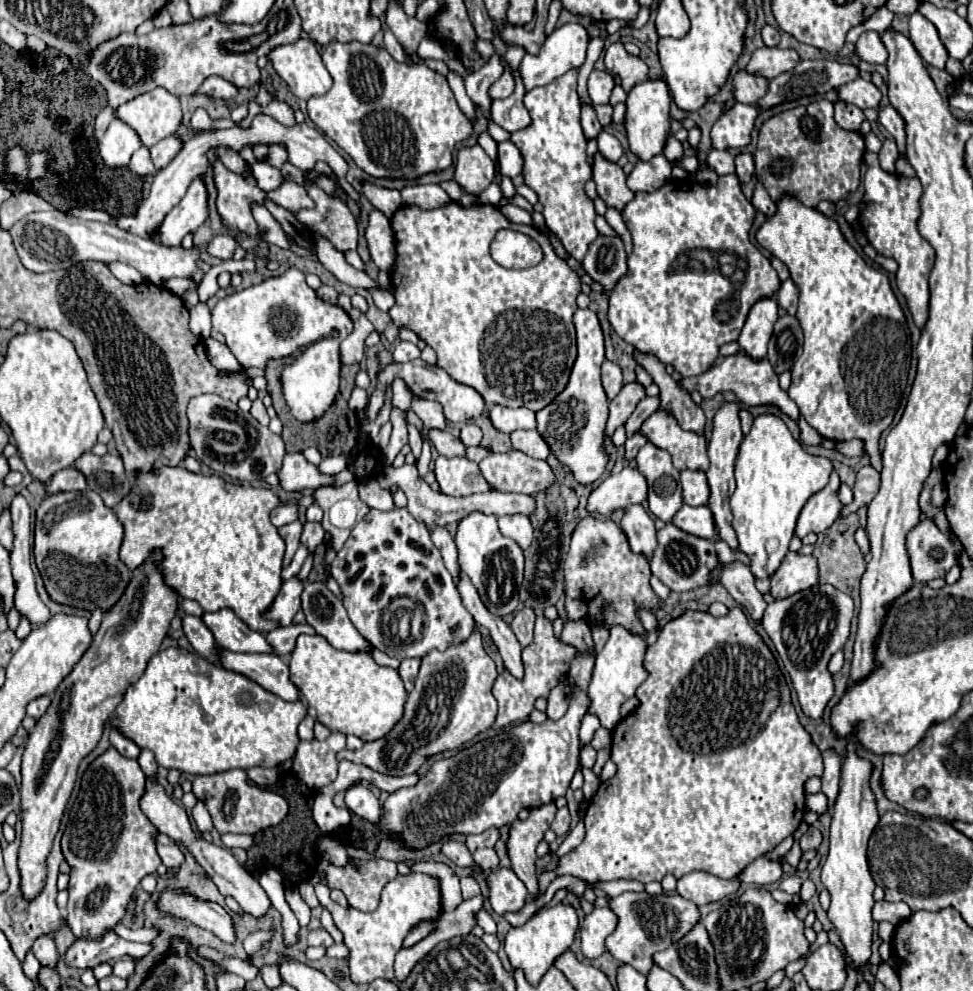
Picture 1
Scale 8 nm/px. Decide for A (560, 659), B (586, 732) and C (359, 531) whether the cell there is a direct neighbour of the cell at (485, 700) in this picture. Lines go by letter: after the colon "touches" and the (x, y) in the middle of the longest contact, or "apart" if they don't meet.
A: touches (495, 699)
B: apart
C: touches (449, 646)

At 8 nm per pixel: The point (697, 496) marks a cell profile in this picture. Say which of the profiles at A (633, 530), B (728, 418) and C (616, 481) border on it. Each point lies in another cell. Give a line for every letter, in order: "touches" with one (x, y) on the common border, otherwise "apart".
A: apart
B: touches (708, 486)
C: apart

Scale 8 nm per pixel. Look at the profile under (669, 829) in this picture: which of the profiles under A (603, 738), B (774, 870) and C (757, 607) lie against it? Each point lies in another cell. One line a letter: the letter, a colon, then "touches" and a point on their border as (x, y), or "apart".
A: touches (611, 738)
B: touches (750, 863)
C: touches (743, 611)

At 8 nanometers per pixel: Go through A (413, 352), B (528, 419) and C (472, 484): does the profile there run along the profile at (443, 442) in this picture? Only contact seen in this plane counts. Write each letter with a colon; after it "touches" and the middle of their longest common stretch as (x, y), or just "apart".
A: apart
B: apart
C: touches (451, 456)

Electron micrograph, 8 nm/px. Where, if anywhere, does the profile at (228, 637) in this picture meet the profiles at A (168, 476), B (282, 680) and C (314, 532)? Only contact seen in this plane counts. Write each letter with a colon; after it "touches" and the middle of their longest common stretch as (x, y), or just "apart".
A: touches (237, 616)
B: touches (247, 652)
C: apart

